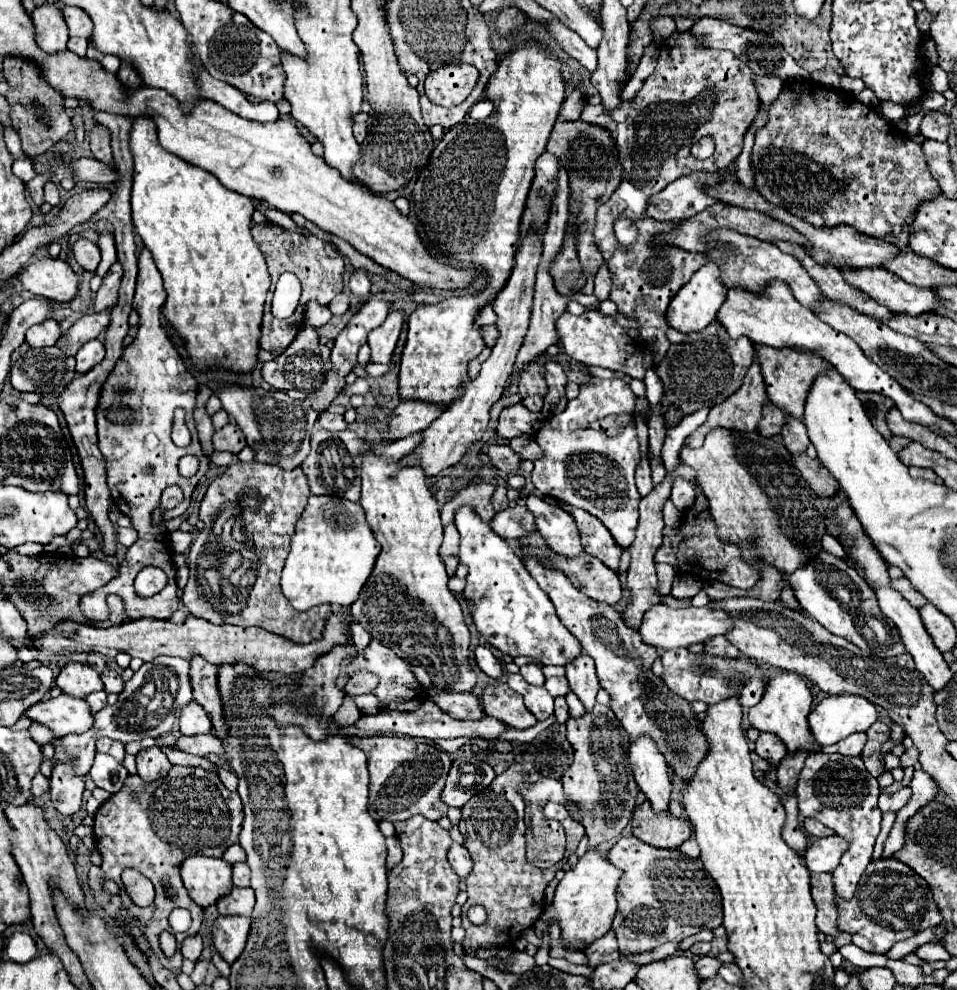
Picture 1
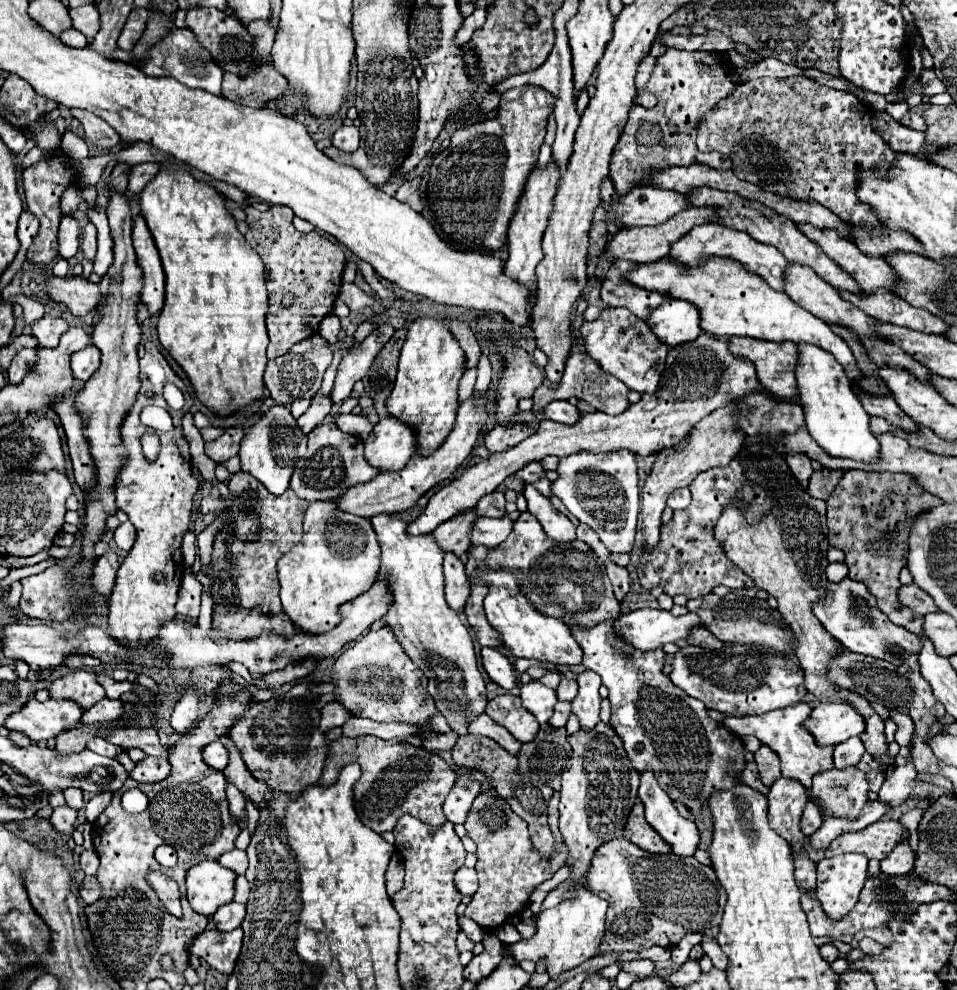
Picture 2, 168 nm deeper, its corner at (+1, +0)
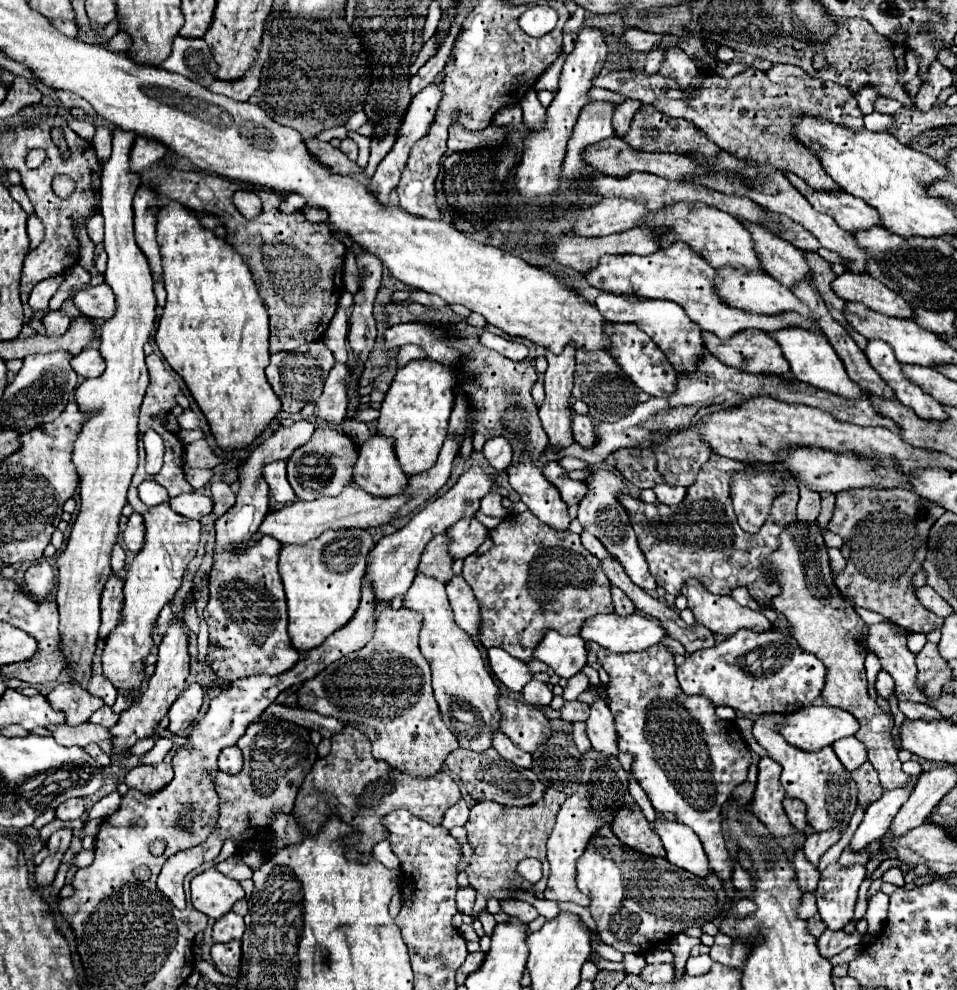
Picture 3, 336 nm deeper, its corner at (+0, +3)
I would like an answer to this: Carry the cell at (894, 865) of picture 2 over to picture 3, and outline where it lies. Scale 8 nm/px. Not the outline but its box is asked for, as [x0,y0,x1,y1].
[882,868,904,886]

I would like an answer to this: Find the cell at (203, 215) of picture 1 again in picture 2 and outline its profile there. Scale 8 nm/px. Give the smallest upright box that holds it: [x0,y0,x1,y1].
[139,163,269,415]

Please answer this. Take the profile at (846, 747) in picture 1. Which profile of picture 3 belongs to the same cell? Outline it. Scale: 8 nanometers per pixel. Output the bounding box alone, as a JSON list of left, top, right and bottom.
[832,736,866,770]

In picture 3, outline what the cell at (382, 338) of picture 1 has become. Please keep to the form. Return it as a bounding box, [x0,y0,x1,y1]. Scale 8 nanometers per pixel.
[302,364,348,424]

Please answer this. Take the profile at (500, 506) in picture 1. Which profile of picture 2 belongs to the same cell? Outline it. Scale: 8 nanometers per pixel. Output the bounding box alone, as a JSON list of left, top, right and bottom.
[479,491,505,517]

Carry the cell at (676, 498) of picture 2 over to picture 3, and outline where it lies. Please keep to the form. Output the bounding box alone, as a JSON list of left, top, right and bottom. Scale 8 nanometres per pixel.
[654,484,686,504]

